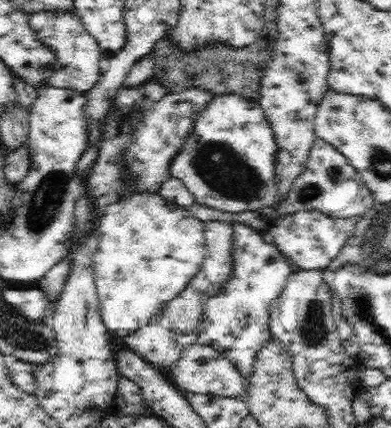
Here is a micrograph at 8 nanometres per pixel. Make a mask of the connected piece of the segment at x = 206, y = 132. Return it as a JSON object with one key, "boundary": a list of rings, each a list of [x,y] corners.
{"boundary":[[[214,95],[195,121],[195,130],[185,148],[172,164],[173,177],[185,183],[198,204],[229,213],[263,211],[273,205],[277,197],[276,154],[273,129],[258,101],[239,95]]]}

